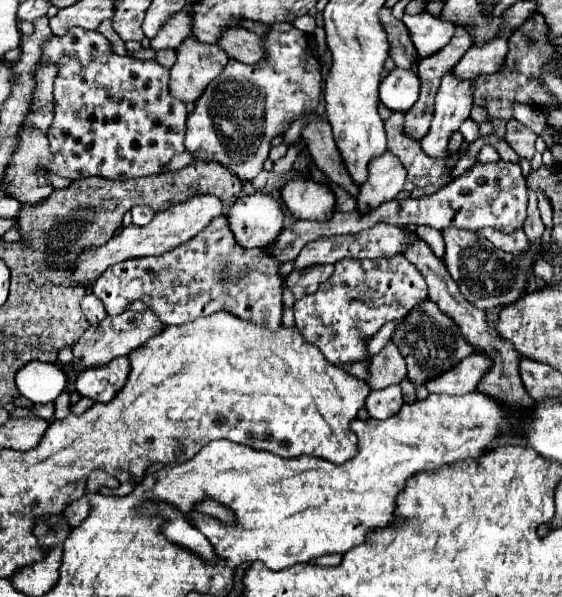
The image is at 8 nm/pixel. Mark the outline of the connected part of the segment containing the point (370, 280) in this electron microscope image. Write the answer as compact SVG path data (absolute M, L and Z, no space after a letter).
M404 256L400 258L378 258L378 260L364 260L364 262L344 262L336 264L334 274L320 284L320 288L310 294L302 302L294 302L294 318L298 332L314 346L320 348L320 352L326 356L330 364L352 364L352 362L364 362L368 358L366 344L368 340L386 324L392 320L402 320L416 302L422 302L426 298L426 282L424 276L416 270L414 264L410 264Z

